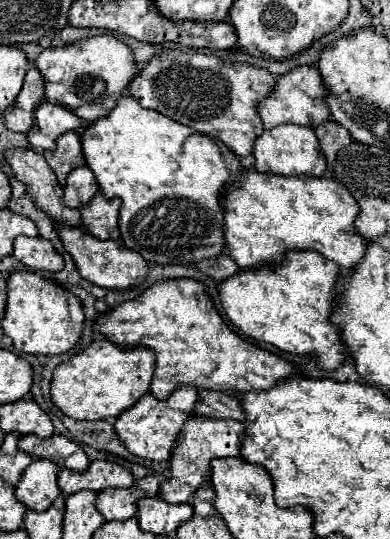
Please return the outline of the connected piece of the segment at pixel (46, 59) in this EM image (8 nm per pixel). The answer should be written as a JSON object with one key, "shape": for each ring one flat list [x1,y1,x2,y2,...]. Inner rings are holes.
{"shape":[[110,34,82,38,60,48,46,48,38,54,34,66,42,72,46,82,46,98,52,104,60,104,72,110,86,122,94,122,96,118,106,116,116,106,116,100,124,94,126,86,138,70,130,48]]}

